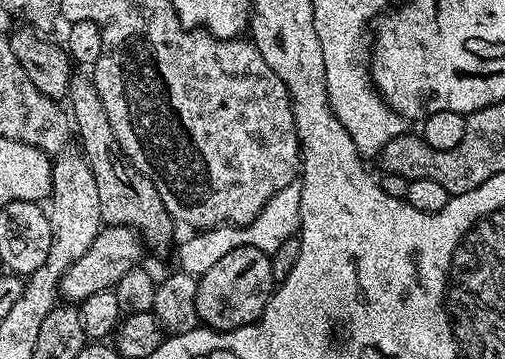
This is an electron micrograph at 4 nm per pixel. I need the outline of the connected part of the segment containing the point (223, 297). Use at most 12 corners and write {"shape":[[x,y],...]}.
{"shape":[[227,251],[198,280],[198,322],[221,333],[260,321],[270,254]]}

